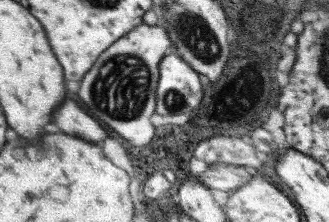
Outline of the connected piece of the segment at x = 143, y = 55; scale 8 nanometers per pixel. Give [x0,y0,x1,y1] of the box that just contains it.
[78,24,170,146]

